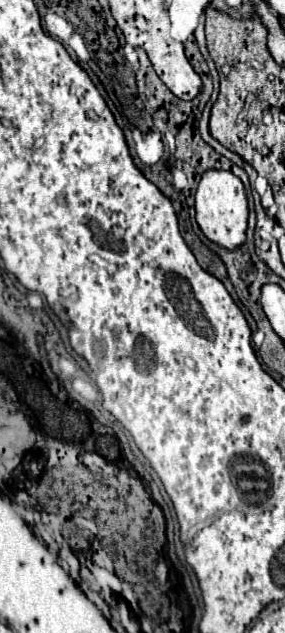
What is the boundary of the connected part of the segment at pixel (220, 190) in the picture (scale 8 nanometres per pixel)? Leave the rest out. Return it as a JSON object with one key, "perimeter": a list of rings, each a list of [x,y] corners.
{"perimeter":[[[206,170],[198,182],[196,198],[196,222],[200,230],[216,244],[222,244],[228,250],[242,246],[246,240],[246,222],[248,222],[248,200],[244,184],[238,176],[228,170]]]}

